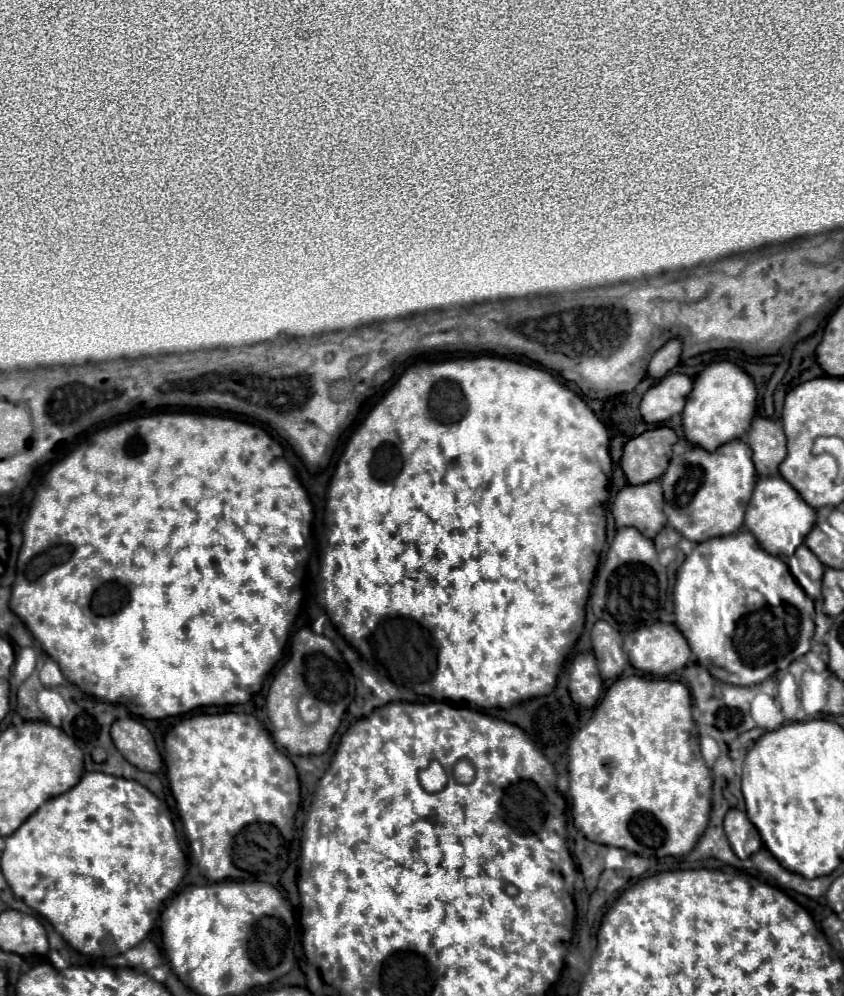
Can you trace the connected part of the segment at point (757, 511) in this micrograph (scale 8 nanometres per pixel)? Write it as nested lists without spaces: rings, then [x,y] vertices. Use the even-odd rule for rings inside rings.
[[[782,476],[758,480],[744,520],[746,528],[754,534],[760,546],[764,546],[764,550],[768,550],[768,554],[774,556],[792,556],[794,550],[804,542],[806,534],[812,530],[814,522],[816,522],[814,508],[810,508],[796,494],[796,490],[792,490],[792,486],[784,482]]]

